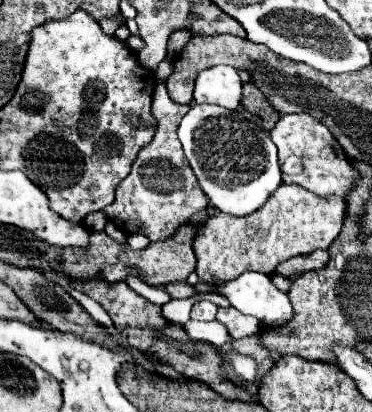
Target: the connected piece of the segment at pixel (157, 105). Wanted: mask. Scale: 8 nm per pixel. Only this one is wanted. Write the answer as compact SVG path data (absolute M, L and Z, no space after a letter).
M163 83L155 87L151 105L151 113L157 119L155 137L139 151L137 159L133 161L131 173L117 187L115 201L105 207L105 215L109 217L109 221L113 221L123 233L143 233L151 241L169 239L175 229L189 221L189 217L197 209L205 209L209 205L177 139L179 121L187 111L187 105L179 105L169 99Z

